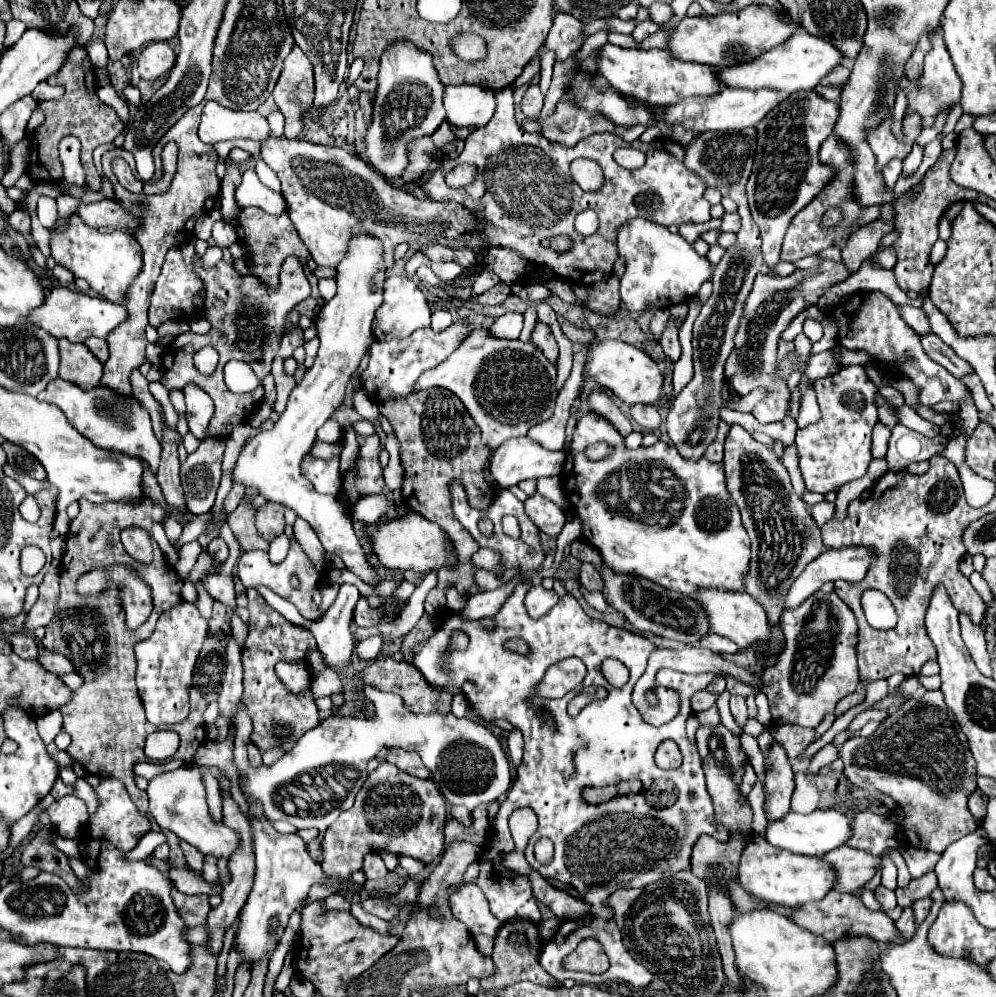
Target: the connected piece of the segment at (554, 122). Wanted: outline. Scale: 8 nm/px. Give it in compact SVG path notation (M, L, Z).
M567 94L559 100L555 114L551 118L547 118L543 124L543 136L549 142L561 144L567 148L575 146L579 140L583 140L595 132L611 132L611 134L617 134L619 138L623 138L625 142L633 142L645 132L645 128L635 126L631 130L625 130L595 112L579 110L573 104L571 94Z

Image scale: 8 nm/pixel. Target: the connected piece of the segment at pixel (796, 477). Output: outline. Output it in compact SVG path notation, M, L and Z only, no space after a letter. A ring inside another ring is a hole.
M795 442L789 444L783 452L783 458L781 458L783 466L787 468L787 472L791 474L791 484L795 486L795 492L803 498L805 494L805 482L803 482L803 476L801 476L801 468L799 468L799 454L797 454L797 448L795 448Z

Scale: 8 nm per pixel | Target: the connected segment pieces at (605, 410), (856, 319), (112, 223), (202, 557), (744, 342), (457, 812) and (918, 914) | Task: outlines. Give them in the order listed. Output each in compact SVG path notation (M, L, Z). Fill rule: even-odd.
M593 390L593 392L589 394L589 406L591 406L593 412L601 414L603 418L607 418L623 436L627 436L627 434L633 432L629 418L609 400L607 394L603 394L603 392L599 392L599 390Z
M875 290L875 292L861 294L861 302L857 298L857 304L859 304L859 310L857 310L857 314L851 316L849 324L839 324L839 344L841 346L851 348L851 350L865 350L879 364L899 370L903 376L907 376L919 388L921 404L933 406L943 400L949 400L953 404L963 404L965 400L973 400L971 390L961 380L947 374L947 370L943 370L943 366L933 362L923 352L923 348L919 344L919 336L911 330L911 326L907 326L903 322L903 318L897 314L897 306L883 292Z
M99 200L99 202L91 202L91 204L81 202L77 206L77 216L83 218L83 222L87 222L87 226L95 226L95 228L109 226L109 228L117 230L117 228L127 228L127 226L133 228L137 224L137 220L133 220L113 200Z
M203 550L203 552L199 554L193 570L187 574L187 580L189 580L189 582L195 582L195 580L199 580L201 576L207 576L207 574L211 572L211 566L213 566L213 558L211 558L211 554L207 554L207 552Z
M827 248L819 252L819 256L829 258L823 260L819 268L809 270L795 270L791 276L775 276L775 274L757 274L753 290L745 302L745 314L739 324L739 332L735 336L735 350L729 356L725 364L725 378L729 386L737 394L749 394L751 390L763 386L769 390L769 396L759 402L753 410L753 416L761 424L777 422L785 418L789 390L785 380L773 380L771 374L777 370L777 340L781 338L781 332L787 328L787 324L807 306L817 304L819 296L835 282L841 282L849 276L845 264L841 262L841 254L837 248ZM841 262L841 264L835 264Z
M451 806L451 818L455 818L465 828L473 826L473 816L471 816L471 812L465 806Z
M927 896L927 898L921 898L913 904L913 912L915 912L915 924L919 926L927 916L929 916L929 910L933 906L933 898Z

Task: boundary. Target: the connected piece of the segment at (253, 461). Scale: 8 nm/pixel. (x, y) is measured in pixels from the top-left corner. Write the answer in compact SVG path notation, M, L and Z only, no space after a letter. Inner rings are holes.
M353 234L349 238L347 254L335 270L337 294L323 306L317 316L321 346L315 364L293 388L287 408L273 424L273 428L257 432L241 448L239 458L231 470L231 480L245 488L255 488L263 498L295 510L299 518L311 524L327 552L339 556L345 562L347 570L375 588L381 580L377 576L377 568L371 564L371 558L361 548L361 542L353 530L351 516L347 514L347 510L343 510L343 506L339 506L337 496L319 494L301 474L303 456L311 450L317 428L323 426L323 422L331 418L333 412L341 406L347 380L359 368L361 356L369 348L369 342L373 342L371 322L383 302L383 282L387 278L381 242L371 234Z

